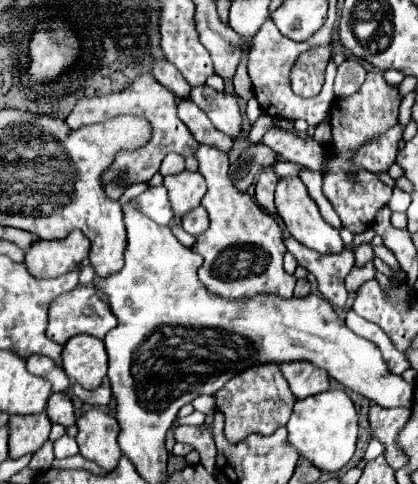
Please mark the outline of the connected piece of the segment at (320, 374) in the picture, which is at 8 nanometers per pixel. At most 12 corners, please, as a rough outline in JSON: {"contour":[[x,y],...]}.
{"contour":[[308,362],[280,366],[296,398],[330,388],[322,368]]}

